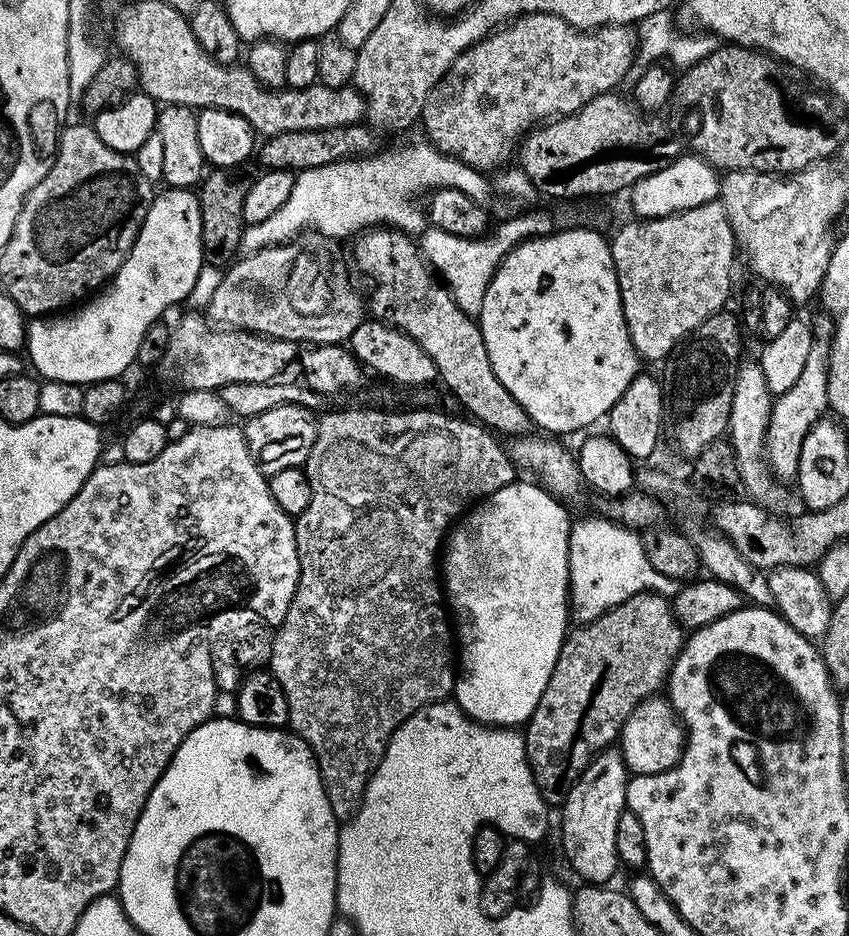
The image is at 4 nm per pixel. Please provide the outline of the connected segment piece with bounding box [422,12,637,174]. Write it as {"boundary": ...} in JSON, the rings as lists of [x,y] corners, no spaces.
{"boundary":[[[535,12],[529,16],[521,16],[519,20],[509,23],[507,26],[495,31],[482,42],[466,49],[460,57],[446,70],[446,74],[433,86],[430,94],[424,103],[422,113],[422,125],[424,124],[423,135],[429,144],[433,144],[439,152],[444,152],[447,156],[458,158],[466,162],[472,168],[485,174],[495,173],[503,169],[509,163],[508,159],[515,157],[518,152],[518,145],[535,129],[537,126],[557,117],[568,116],[572,112],[577,112],[586,102],[590,102],[595,96],[601,96],[607,92],[619,89],[619,84],[628,76],[628,71],[634,67],[637,59],[637,33],[631,27],[622,24],[609,24],[607,28],[598,28],[592,31],[584,31],[574,26],[570,22],[563,20],[561,16],[554,14],[542,14]]]}

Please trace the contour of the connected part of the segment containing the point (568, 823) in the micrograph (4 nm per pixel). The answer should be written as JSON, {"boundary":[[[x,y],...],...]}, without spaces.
{"boundary":[[[605,750],[593,758],[586,770],[574,782],[566,802],[559,809],[560,840],[564,843],[564,856],[568,864],[581,876],[581,881],[604,886],[620,864],[615,850],[619,816],[626,810],[626,790],[630,773],[619,751]]]}

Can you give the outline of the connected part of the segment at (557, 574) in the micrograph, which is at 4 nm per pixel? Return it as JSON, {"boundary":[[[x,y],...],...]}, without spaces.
{"boundary":[[[513,482],[502,486],[494,495],[487,497],[460,517],[458,523],[447,533],[446,543],[442,548],[442,588],[446,593],[446,604],[454,621],[454,636],[458,641],[458,675],[454,685],[454,702],[468,717],[477,724],[486,724],[493,728],[516,728],[527,725],[534,714],[534,706],[538,706],[538,698],[542,698],[542,690],[546,690],[546,682],[550,682],[550,674],[554,670],[554,662],[558,662],[558,654],[564,645],[564,638],[569,631],[570,623],[570,585],[568,582],[568,533],[570,519],[563,503],[552,493],[547,492],[539,483],[520,484]]]}

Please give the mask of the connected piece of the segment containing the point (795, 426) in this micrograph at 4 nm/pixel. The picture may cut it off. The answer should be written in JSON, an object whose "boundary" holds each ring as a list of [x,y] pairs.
{"boundary":[[[827,323],[812,324],[813,342],[810,355],[806,357],[806,367],[790,390],[772,401],[772,413],[766,437],[766,459],[772,475],[781,481],[795,481],[798,460],[802,454],[802,442],[806,434],[829,411],[828,406],[828,359],[830,358],[830,328]]]}

